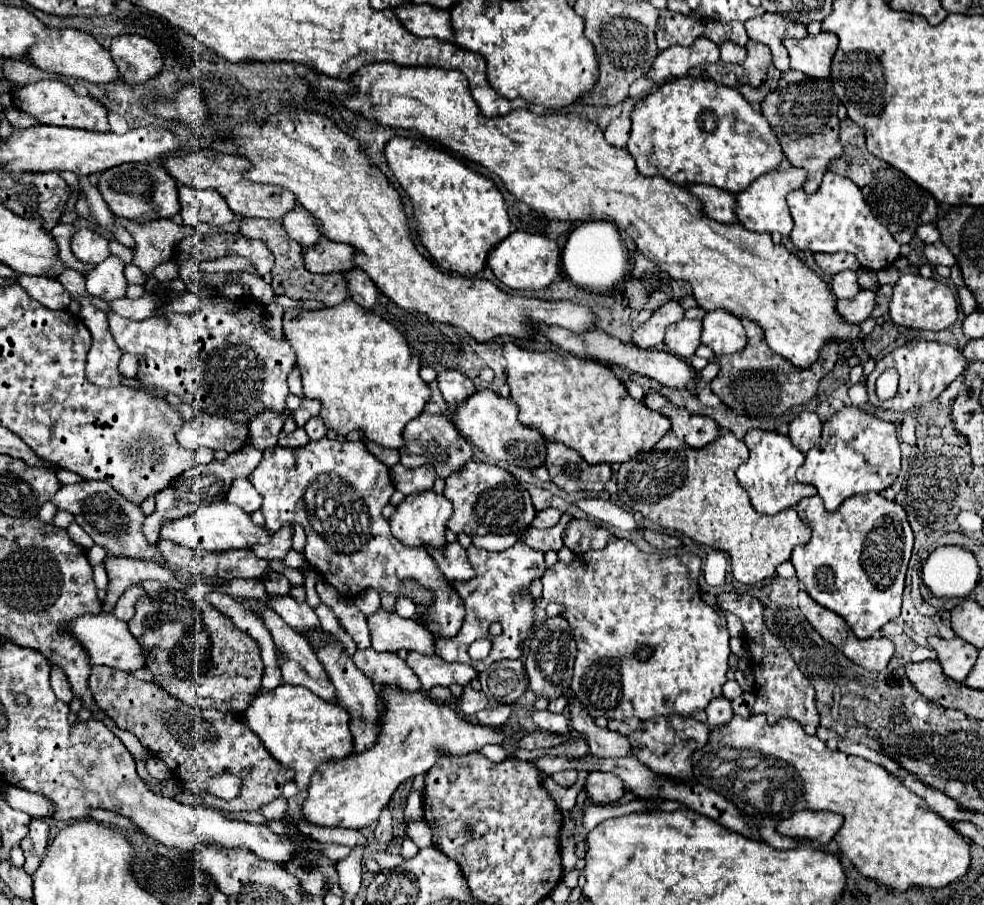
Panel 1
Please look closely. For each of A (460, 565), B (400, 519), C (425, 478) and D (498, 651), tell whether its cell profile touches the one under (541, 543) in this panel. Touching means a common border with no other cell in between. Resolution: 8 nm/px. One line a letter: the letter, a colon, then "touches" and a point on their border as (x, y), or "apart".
A: apart
B: apart
C: apart
D: touches (531, 546)

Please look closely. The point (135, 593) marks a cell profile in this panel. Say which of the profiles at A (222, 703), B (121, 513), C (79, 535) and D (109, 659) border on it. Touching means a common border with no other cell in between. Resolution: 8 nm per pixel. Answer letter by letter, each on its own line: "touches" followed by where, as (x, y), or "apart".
A: touches (134, 607)
B: apart
C: apart
D: touches (118, 618)

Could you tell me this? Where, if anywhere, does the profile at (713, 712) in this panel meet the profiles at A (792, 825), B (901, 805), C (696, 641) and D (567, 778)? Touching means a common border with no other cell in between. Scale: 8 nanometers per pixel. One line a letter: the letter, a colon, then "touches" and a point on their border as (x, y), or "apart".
A: apart
B: touches (722, 725)
C: touches (711, 700)
D: apart

